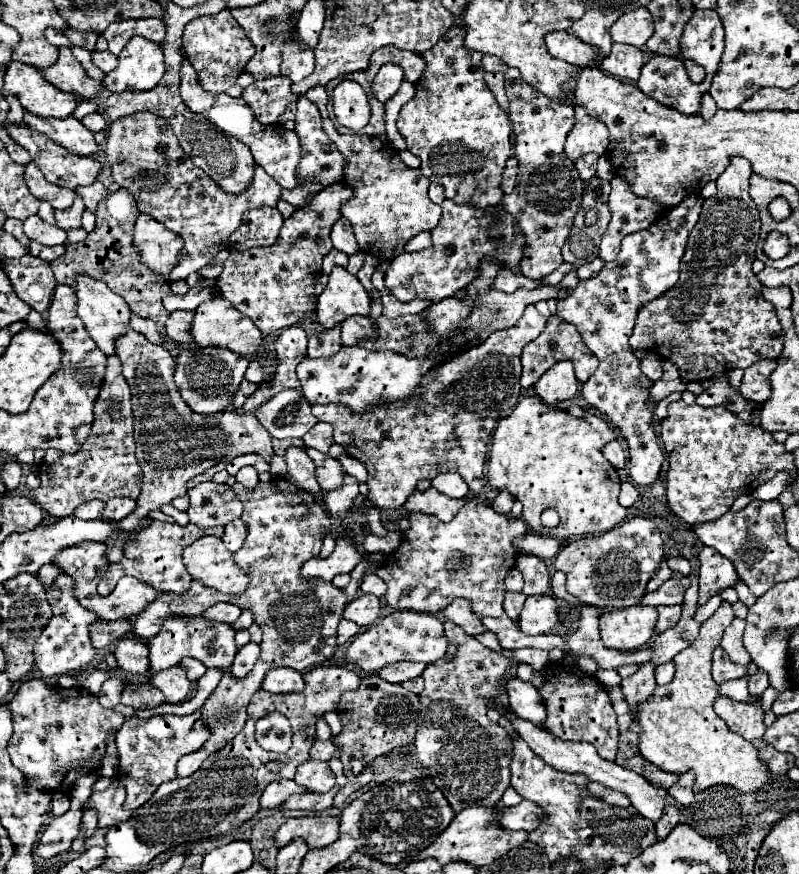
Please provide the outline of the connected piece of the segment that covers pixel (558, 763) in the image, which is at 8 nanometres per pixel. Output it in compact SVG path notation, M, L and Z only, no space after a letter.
M506 708L504 714L510 716L516 732L524 738L524 742L532 748L534 754L538 754L546 764L554 766L556 770L562 770L562 772L580 772L584 776L588 776L588 780L592 782L598 782L610 790L618 790L622 794L626 794L632 802L632 806L638 810L638 814L646 816L648 820L656 822L662 812L664 812L664 806L666 806L666 796L668 792L664 788L656 788L652 786L644 776L624 768L624 766L618 766L616 762L610 762L610 760L604 760L598 756L596 748L592 748L592 744L584 744L584 742L566 742L566 740L560 740L556 736L552 736L548 730L544 728L536 728L534 724L528 724L528 720L520 720L520 718L514 718L512 712Z

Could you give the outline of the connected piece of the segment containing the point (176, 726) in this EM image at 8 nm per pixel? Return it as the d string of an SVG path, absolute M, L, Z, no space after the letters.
M200 712L190 716L152 716L148 720L126 718L122 728L116 732L118 748L118 782L126 788L124 810L134 810L150 800L162 782L176 778L176 762L190 752L196 752L210 732L200 720Z

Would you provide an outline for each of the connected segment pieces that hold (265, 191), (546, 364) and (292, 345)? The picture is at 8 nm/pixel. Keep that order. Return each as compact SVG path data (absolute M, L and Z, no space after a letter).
M136 112L124 120L112 122L104 152L114 182L132 192L138 210L154 216L184 240L178 264L168 274L168 284L186 280L188 274L198 272L212 262L212 258L228 246L228 238L240 226L244 212L260 206L276 206L282 192L280 184L258 164L254 166L254 176L246 190L240 194L224 192L204 170L192 164L180 148L172 128L168 128L168 122L152 112Z
M550 316L550 318L548 318L544 332L542 332L536 340L532 340L532 342L522 350L522 356L520 356L520 358L522 358L522 376L520 376L522 388L534 386L534 384L540 380L540 376L542 376L548 368L552 368L556 362L560 362L560 360L570 360L570 362L574 362L576 378L578 378L580 382L586 382L586 380L596 372L596 368L598 368L596 356L594 356L592 352L588 352L588 348L586 348L586 344L582 342L578 330L576 330L572 324L560 320L560 316Z
M286 328L282 330L282 334L276 340L276 354L278 354L278 370L274 374L274 380L270 386L260 386L242 406L244 412L254 412L260 404L264 404L266 400L270 400L284 390L284 388L298 388L300 390L300 382L296 380L296 366L300 364L300 360L306 356L306 342L308 336L302 328Z

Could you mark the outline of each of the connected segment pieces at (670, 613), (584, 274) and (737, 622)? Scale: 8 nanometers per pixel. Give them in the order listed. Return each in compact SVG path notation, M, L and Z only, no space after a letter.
M660 606L658 608L658 622L656 622L656 632L664 632L672 628L680 620L682 608L680 606Z
M596 256L590 264L584 264L584 266L580 266L576 272L578 272L578 278L590 278L590 276L594 276L600 268L604 266L604 260L600 258L600 256Z
M734 618L732 624L724 630L722 642L720 642L720 646L726 650L730 660L736 664L748 664L750 662L750 656L742 644L742 632L744 632L744 620Z

